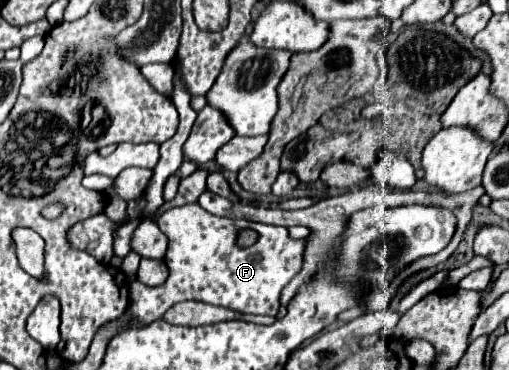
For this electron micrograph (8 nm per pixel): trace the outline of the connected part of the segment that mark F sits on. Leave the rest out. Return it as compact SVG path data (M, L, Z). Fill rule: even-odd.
M184 204L166 210L158 218L158 226L168 236L164 262L170 276L162 286L132 282L128 306L128 312L134 316L132 328L140 328L162 318L170 306L184 300L224 306L244 314L276 316L280 308L280 290L302 266L304 240L292 240L284 226L220 218L202 210L198 204ZM244 228L258 232L258 240L248 248L240 248L236 242Z

